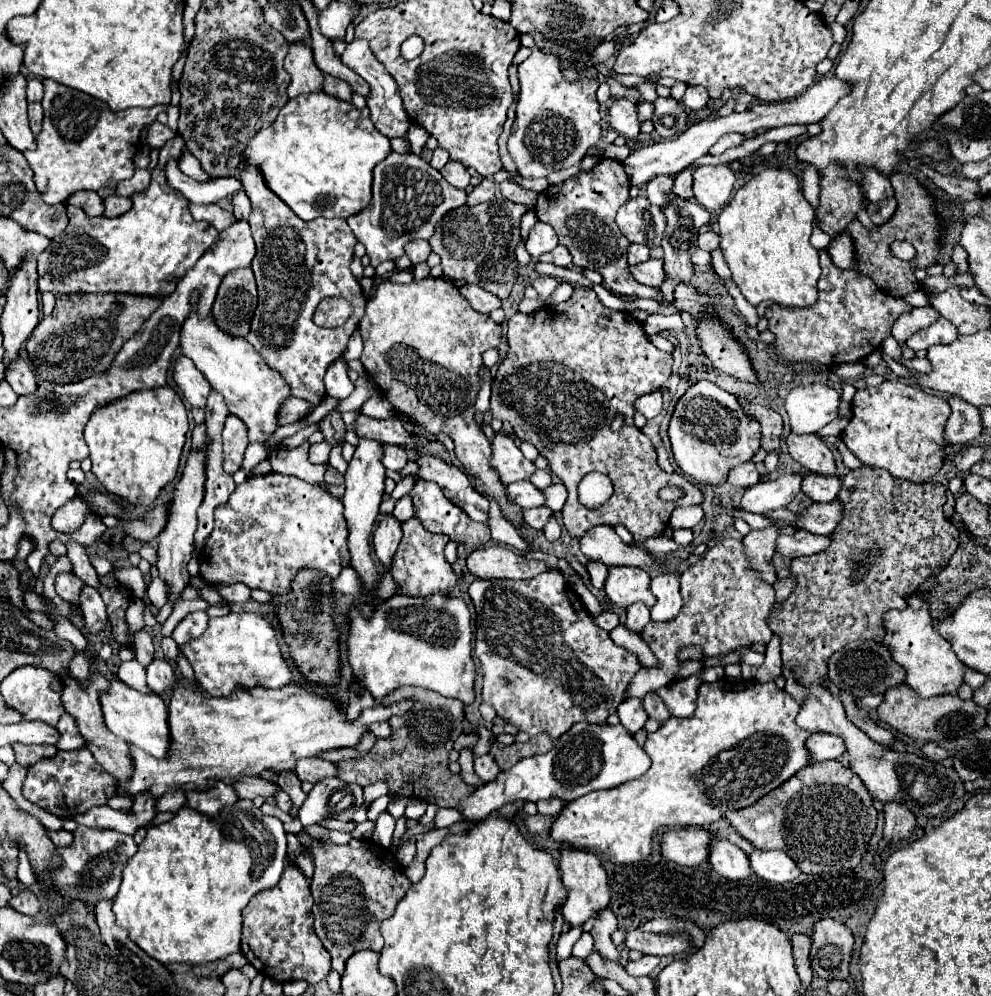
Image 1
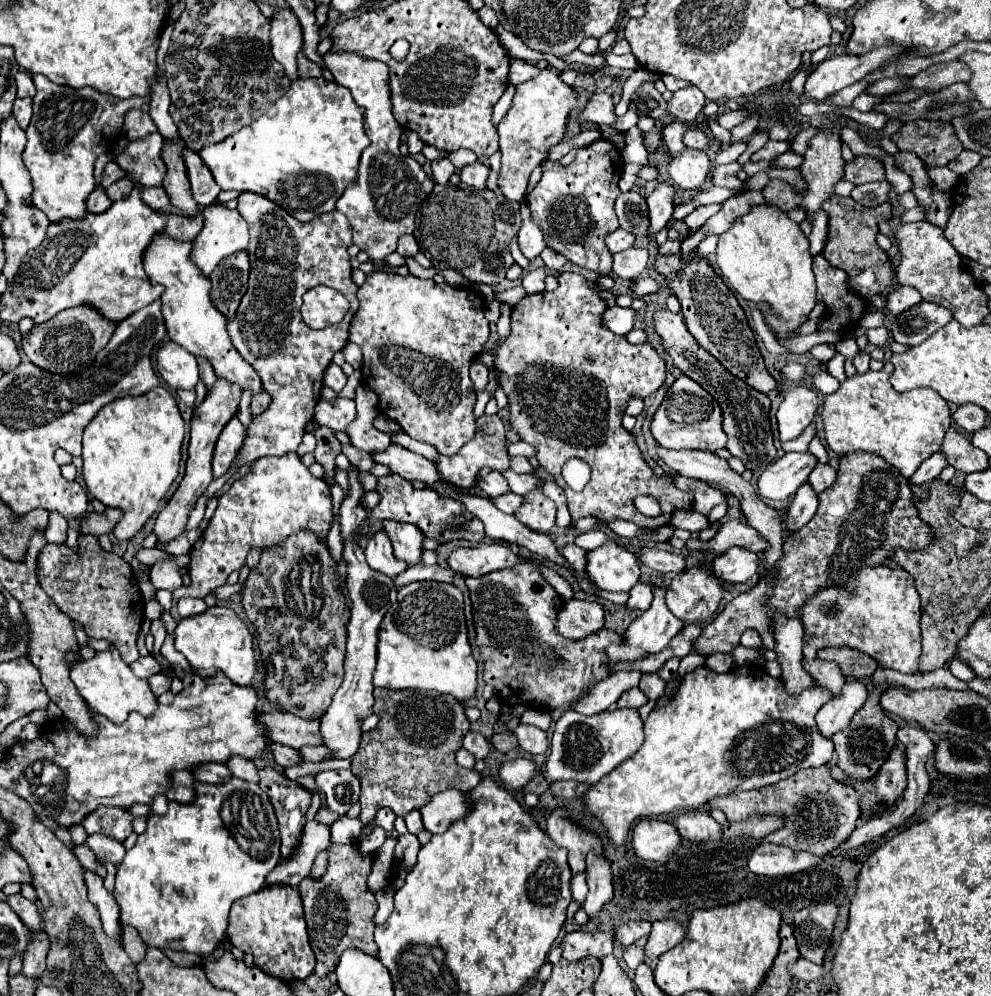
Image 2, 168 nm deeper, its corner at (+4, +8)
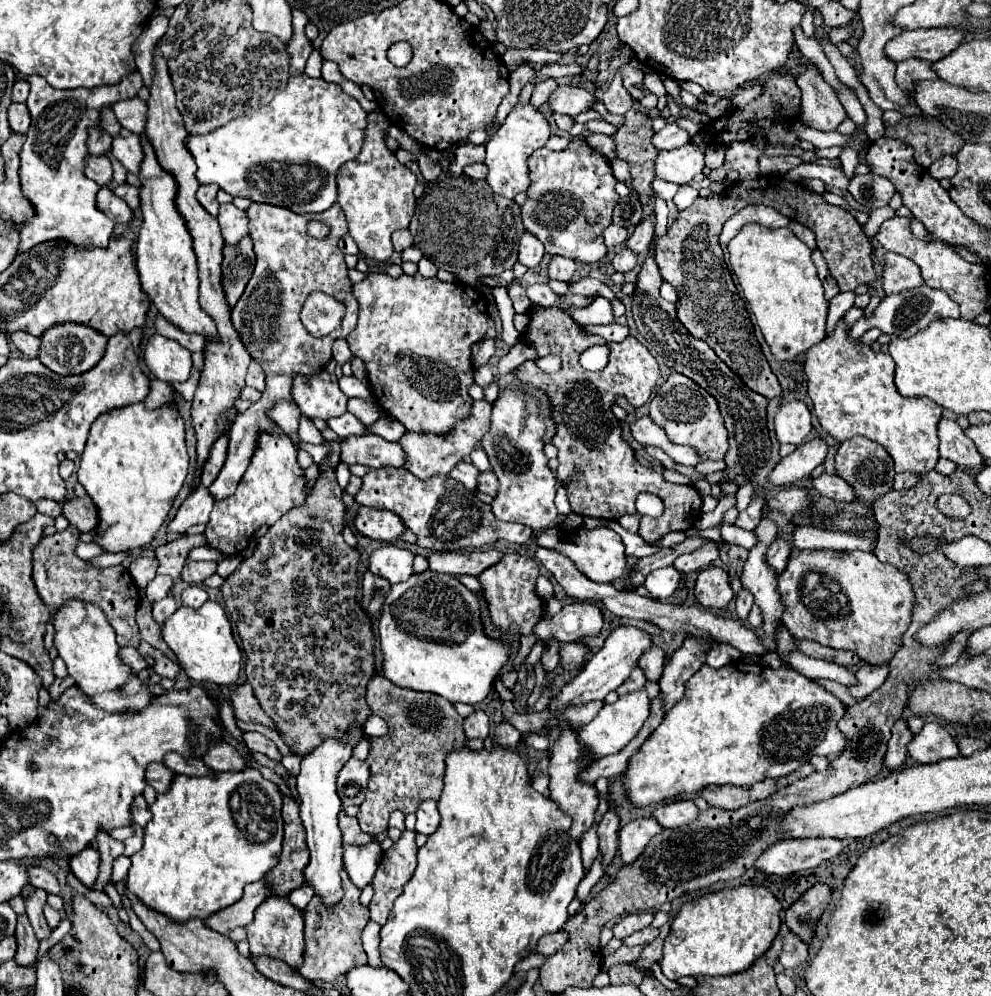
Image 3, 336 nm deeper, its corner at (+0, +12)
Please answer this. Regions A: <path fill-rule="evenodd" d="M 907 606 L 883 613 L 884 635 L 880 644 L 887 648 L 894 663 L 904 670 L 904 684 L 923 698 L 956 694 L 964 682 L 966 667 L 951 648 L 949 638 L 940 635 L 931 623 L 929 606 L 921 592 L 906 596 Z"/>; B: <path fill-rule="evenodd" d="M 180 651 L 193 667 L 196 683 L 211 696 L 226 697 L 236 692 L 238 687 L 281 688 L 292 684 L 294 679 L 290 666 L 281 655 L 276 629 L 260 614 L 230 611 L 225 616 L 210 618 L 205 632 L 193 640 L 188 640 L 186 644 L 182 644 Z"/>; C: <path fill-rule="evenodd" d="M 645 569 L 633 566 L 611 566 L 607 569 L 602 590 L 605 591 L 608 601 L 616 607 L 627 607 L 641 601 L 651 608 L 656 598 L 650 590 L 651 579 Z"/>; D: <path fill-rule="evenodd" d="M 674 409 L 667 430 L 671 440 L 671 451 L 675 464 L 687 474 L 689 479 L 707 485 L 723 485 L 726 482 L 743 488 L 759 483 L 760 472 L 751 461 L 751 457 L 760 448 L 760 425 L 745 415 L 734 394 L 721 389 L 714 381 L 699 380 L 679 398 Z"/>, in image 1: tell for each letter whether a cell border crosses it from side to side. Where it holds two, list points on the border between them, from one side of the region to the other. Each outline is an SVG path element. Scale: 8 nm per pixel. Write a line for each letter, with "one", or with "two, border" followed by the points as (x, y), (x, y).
A: one
B: one
C: one
D: two, border (750, 461), (743, 461), (735, 465), (726, 474), (725, 481)

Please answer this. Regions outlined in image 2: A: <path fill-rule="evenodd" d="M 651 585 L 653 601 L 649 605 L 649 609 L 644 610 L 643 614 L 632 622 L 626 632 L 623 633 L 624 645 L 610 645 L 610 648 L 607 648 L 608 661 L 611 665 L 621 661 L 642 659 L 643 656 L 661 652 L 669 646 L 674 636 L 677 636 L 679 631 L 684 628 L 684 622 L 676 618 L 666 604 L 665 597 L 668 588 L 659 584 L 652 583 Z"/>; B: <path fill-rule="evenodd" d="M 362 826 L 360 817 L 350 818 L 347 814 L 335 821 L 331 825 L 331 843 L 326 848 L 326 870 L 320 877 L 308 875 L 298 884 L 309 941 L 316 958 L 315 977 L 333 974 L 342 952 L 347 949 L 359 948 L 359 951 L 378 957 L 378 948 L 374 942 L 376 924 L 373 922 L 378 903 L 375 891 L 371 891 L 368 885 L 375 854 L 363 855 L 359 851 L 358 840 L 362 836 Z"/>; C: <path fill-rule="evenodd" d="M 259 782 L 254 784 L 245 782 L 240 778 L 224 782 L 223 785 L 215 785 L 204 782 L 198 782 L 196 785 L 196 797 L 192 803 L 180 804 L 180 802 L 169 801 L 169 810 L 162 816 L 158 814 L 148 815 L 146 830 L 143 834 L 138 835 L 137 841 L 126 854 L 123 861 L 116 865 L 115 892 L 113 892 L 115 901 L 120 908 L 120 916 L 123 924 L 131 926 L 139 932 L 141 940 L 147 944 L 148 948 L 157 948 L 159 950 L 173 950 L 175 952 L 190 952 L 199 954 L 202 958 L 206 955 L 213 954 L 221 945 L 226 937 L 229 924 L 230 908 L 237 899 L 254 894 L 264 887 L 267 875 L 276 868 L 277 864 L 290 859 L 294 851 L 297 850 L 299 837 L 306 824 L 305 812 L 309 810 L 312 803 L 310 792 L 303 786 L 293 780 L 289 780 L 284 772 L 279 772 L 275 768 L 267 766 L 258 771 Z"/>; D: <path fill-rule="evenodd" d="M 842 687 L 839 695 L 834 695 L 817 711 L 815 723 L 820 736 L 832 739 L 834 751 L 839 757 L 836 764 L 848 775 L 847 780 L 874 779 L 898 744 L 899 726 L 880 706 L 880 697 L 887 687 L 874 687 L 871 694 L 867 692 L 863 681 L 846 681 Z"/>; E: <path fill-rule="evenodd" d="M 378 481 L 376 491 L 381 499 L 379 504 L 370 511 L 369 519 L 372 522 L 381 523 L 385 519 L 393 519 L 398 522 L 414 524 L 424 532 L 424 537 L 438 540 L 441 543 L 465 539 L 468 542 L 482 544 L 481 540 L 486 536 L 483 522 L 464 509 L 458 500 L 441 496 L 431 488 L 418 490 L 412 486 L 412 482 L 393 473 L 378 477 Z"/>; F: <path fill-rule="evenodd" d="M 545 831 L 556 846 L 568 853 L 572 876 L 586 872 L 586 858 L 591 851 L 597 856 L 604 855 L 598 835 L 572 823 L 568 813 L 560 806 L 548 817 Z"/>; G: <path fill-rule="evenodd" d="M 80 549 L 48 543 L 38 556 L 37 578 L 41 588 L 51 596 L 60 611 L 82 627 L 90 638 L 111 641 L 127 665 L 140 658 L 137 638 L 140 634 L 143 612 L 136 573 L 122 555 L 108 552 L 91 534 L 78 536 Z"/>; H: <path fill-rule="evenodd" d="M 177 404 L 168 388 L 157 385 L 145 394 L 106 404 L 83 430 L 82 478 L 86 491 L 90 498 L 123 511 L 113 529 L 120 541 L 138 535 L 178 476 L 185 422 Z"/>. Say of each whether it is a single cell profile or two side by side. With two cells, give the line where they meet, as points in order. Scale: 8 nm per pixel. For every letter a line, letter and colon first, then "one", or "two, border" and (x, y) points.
A: one
B: two, border (357, 841), (353, 843), (338, 842), (330, 844)
C: two, border (257, 784), (268, 795), (276, 817), (281, 861)
D: two, border (870, 694), (852, 715), (847, 726), (837, 731), (832, 738)
E: one
F: one
G: one
H: one

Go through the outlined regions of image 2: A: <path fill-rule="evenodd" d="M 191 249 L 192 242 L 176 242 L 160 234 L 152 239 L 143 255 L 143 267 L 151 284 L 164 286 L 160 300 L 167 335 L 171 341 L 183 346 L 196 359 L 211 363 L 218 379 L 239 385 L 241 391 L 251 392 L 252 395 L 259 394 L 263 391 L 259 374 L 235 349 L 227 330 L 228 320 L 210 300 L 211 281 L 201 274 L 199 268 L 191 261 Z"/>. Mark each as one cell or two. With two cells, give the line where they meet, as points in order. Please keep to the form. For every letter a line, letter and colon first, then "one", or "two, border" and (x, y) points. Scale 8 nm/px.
A: one

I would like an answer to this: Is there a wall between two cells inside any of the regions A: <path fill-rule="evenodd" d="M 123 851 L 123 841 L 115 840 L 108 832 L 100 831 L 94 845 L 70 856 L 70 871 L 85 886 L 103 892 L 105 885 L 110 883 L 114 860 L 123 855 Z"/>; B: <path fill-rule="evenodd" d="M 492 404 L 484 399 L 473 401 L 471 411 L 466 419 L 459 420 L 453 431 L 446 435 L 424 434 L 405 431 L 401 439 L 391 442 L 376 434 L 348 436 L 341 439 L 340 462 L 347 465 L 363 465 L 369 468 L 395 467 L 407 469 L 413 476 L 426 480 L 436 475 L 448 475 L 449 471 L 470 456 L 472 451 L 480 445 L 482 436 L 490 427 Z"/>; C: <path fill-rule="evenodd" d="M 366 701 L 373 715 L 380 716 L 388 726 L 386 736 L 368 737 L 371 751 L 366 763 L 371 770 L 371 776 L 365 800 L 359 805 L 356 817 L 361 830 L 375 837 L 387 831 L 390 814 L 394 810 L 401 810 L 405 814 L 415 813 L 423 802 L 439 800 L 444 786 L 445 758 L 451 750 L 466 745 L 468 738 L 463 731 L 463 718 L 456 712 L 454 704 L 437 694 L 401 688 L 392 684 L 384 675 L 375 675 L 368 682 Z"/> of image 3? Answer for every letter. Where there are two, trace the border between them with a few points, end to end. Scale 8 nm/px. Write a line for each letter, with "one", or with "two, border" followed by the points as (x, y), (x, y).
A: two, border (93, 845), (97, 848), (99, 854), (99, 864), (97, 877), (92, 883), (92, 887)
B: two, border (396, 440), (396, 443), (405, 454), (405, 467)
C: one

